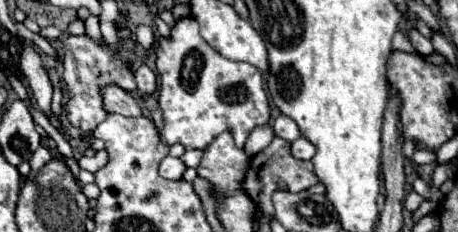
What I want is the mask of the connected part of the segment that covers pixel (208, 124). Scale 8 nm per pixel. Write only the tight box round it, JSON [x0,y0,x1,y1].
[156,17,270,149]

